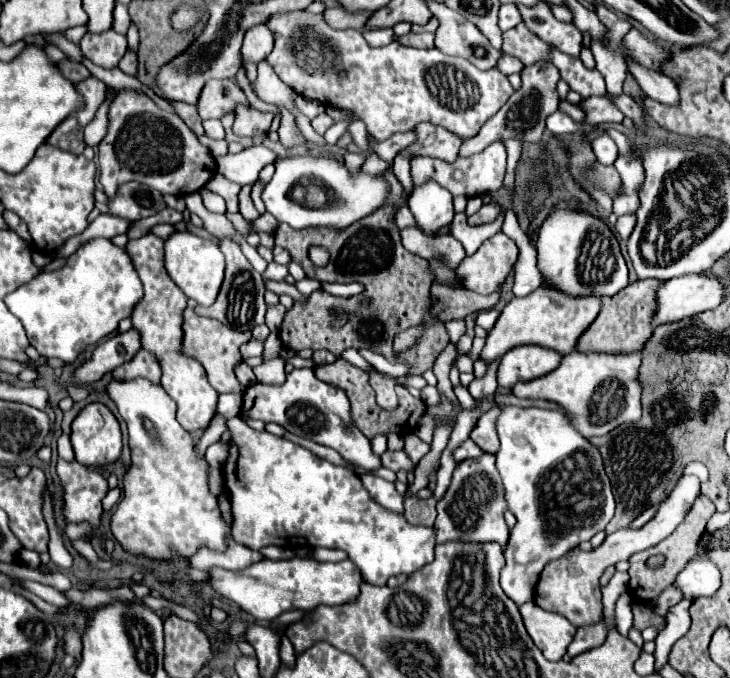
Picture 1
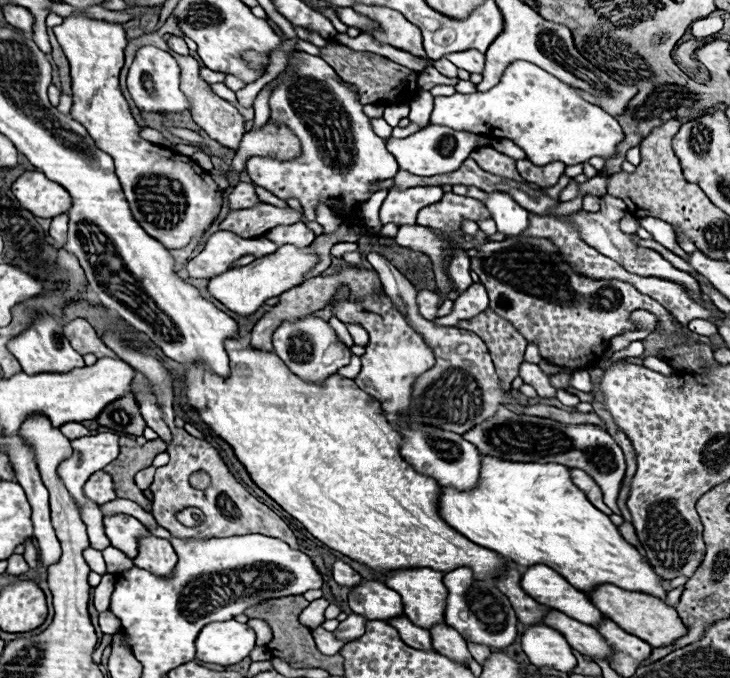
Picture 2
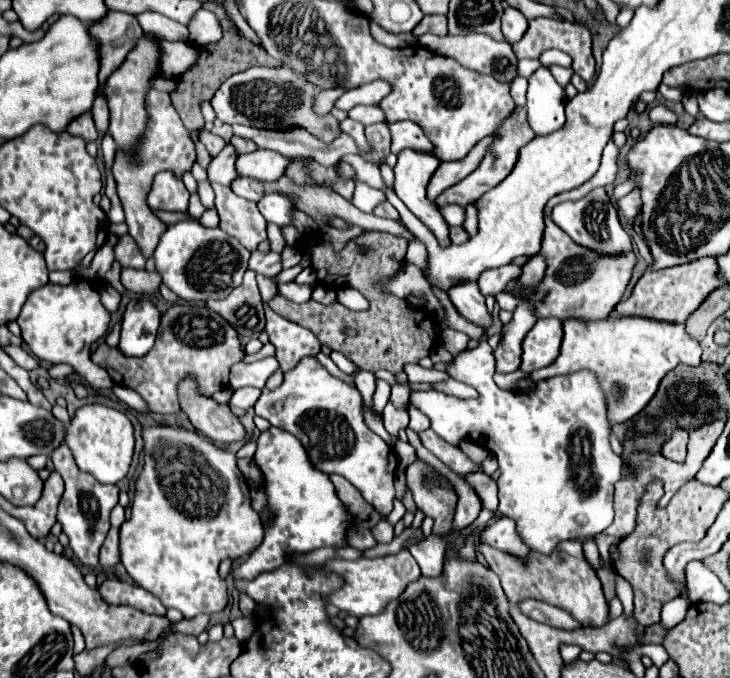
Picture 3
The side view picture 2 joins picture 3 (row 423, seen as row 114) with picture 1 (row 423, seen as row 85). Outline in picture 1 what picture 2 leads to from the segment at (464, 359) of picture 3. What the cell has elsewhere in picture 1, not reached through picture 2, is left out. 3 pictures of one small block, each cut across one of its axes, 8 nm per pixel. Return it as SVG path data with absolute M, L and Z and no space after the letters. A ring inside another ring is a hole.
M504 406L498 418L498 436L500 450L496 452L496 466L506 488L508 508L518 520L516 526L510 530L510 540L504 550L506 566L500 572L500 586L504 594L512 602L516 602L516 606L522 606L530 600L532 586L544 566L552 560L562 558L580 542L590 540L596 532L604 530L614 516L616 502L612 496L610 480L604 472L600 452L586 438L582 438L560 412L544 408Z

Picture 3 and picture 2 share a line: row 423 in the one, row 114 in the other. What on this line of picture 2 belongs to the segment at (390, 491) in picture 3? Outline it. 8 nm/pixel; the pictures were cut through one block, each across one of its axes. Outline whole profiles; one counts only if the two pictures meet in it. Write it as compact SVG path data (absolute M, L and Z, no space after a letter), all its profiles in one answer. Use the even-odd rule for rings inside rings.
M292 50L288 52L286 68L276 76L280 84L276 84L270 92L268 106L270 106L270 120L274 124L288 126L300 140L302 152L294 160L274 160L270 156L252 156L246 160L246 172L256 186L270 190L274 196L288 200L300 200L304 214L308 220L314 220L314 206L324 202L328 206L346 204L346 220L358 218L356 212L360 206L370 198L370 184L376 180L388 180L398 172L398 164L394 156L386 150L386 140L378 138L372 132L370 118L362 112L362 104L358 100L356 88L352 84L342 82L336 72L318 56L310 56L306 52Z

